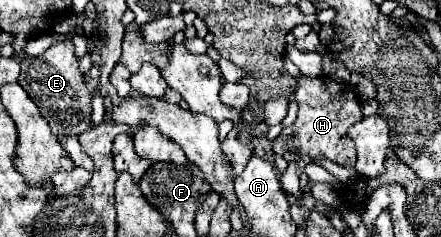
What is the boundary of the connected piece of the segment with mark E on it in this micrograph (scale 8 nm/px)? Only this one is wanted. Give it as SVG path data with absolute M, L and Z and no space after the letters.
M63 40L47 48L41 56L25 56L21 62L19 84L29 94L29 98L41 108L43 118L49 122L53 134L79 136L91 124L91 92L87 90L85 76L79 70L79 58L75 56L75 46L71 40Z

